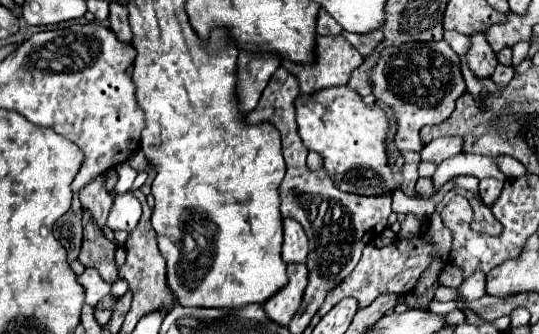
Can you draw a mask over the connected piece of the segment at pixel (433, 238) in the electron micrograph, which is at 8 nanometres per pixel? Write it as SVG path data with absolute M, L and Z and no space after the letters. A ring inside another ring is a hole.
M451 191L447 193L447 199L443 199L435 213L429 217L427 221L427 237L425 235L417 235L415 239L399 239L383 249L377 249L373 245L367 245L363 255L361 255L361 261L357 263L357 267L353 269L353 273L341 283L337 285L333 291L329 291L329 295L325 297L325 303L323 307L317 311L321 317L331 309L335 307L341 299L345 297L353 297L359 301L359 309L363 307L369 307L379 295L383 293L397 293L397 295L407 295L415 289L415 285L419 283L419 277L421 273L431 265L431 261L435 258L448 259L451 251L451 233L447 231L447 227L441 223L441 211L447 204L447 201L451 199L451 195L455 195L457 191Z

